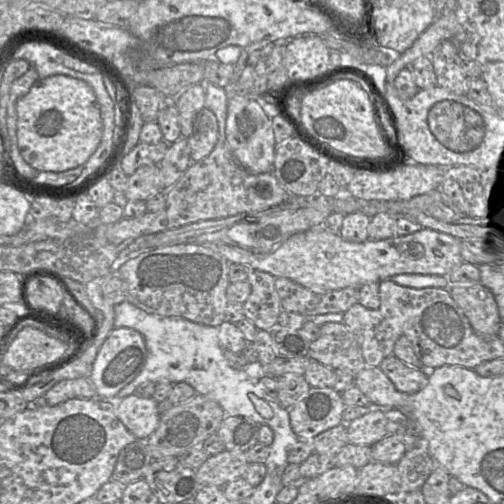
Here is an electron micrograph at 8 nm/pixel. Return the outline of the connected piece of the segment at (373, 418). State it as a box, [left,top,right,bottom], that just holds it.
[347,407,388,447]

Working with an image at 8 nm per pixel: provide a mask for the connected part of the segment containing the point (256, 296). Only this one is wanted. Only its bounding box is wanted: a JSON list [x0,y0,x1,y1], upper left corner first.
[243,270,283,330]

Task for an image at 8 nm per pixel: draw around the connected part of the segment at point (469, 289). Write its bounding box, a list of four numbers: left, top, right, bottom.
[448,281,502,337]

